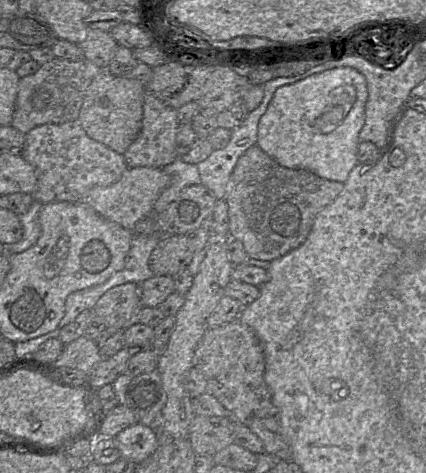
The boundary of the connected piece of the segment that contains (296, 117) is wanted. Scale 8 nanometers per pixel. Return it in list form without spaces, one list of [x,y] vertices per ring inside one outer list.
[[[338,67],[309,76],[295,83],[279,87],[258,124],[257,145],[280,165],[306,169],[316,175],[344,183],[358,163],[359,132],[365,122],[368,98],[364,75],[352,67]]]

